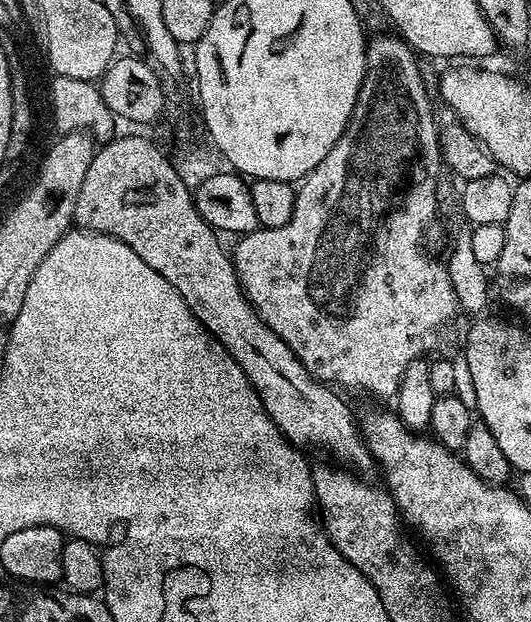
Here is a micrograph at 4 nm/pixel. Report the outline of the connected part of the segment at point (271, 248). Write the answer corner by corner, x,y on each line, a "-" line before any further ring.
391,34
392,36
376,36
367,41
368,49
366,50
366,70
362,78
362,86
358,90
358,102
354,102
354,110
350,114
350,122
346,126
346,130
342,134
342,138
338,138
338,142
334,142
334,150
330,150
330,154
326,154
326,158
322,158
322,162
318,162
318,166
314,166
314,170
309,176
304,177
299,181
296,188
296,201
294,202
294,214
292,220
286,226
281,228
262,228
259,227
255,232
250,232
239,237
240,240
236,244
236,249
231,249
230,255
232,264
236,267
236,274
240,279
240,284
244,287
244,293
248,296
248,301
252,303
252,308
262,318
262,322
266,322
266,326
270,326
270,330
274,330
274,334
278,334
278,338
282,338
282,342
286,342
286,346
290,346
290,350
294,350
294,354
302,362
302,366
306,366
306,370
318,380
323,380
329,386
335,386
337,389
345,390
349,388
352,392
365,392
368,396
389,396
395,397
400,388
400,380
406,372
406,368
410,363
420,357
427,357
428,352
432,352
440,344
440,335
444,332
444,327
455,318
456,312
461,311
458,298
454,294
454,286
450,284
450,274
447,267
443,263
440,264
431,256
430,253
424,252
424,248
420,243
424,240
424,231
428,228
428,223
436,216
436,183
440,180
440,172
442,173
442,161
440,159
440,134
438,131
438,119
432,113
432,100
428,97
428,88
424,85
424,78
420,74
420,66
416,62
418,60
417,53
412,51
403,36
399,34

